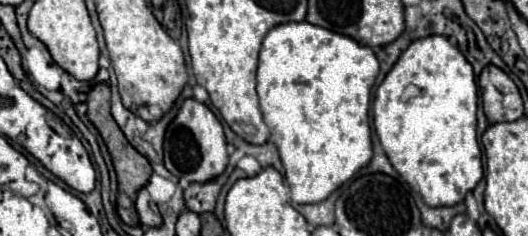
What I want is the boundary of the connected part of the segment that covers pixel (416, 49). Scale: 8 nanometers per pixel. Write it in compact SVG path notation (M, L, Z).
M428 35L414 39L406 51L398 57L390 73L384 77L376 89L372 115L376 135L382 143L394 169L402 179L422 195L424 203L430 207L456 205L464 201L464 195L476 187L482 179L482 151L476 137L476 109L478 109L478 87L474 79L474 69L444 35Z

